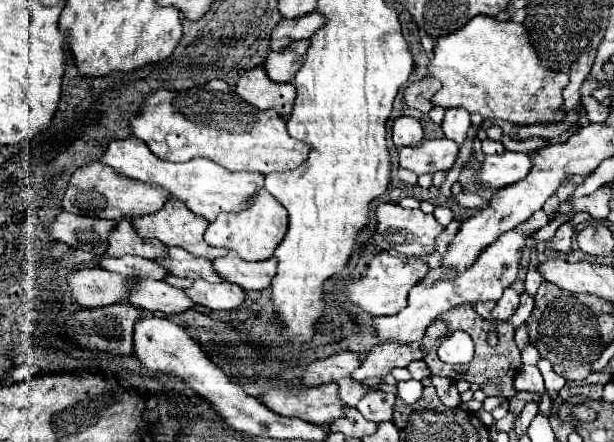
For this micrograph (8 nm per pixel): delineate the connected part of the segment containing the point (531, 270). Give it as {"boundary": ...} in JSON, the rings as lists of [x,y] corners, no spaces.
{"boundary":[[[532,257],[530,265],[528,265],[528,273],[526,273],[526,291],[530,295],[536,295],[542,281],[544,281],[544,277],[538,273],[538,259]]]}

